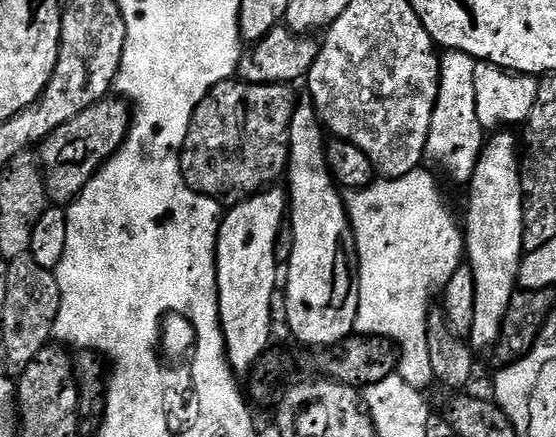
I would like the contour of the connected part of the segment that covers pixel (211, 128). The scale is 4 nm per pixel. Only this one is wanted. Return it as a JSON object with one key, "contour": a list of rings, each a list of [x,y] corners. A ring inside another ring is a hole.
{"contour":[[[238,78],[223,80],[213,86],[192,116],[188,138],[180,154],[180,168],[185,182],[195,192],[215,199],[223,206],[234,206],[270,189],[274,180],[282,181],[287,171],[287,127],[297,99],[295,90],[286,84],[247,84]]]}

